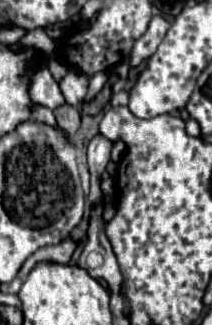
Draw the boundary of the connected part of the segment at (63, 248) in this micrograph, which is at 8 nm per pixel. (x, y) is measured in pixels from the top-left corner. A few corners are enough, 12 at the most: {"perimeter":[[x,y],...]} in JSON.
{"perimeter":[[65,237],[37,249],[21,267],[25,277],[39,261],[69,263],[77,243]]}

